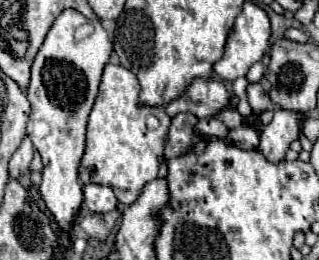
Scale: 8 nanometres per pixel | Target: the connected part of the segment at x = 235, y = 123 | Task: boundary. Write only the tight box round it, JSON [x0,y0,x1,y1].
[215,93,257,129]

